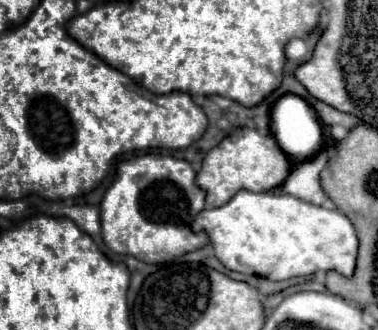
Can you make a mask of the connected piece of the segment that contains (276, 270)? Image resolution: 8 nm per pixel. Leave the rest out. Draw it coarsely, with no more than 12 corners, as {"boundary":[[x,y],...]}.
{"boundary":[[281,188],[203,209],[231,271],[351,277],[351,221]]}

